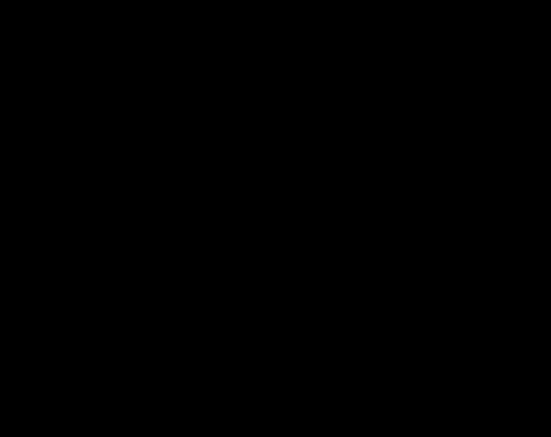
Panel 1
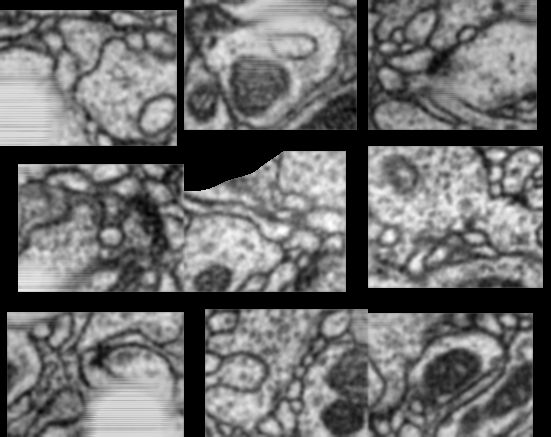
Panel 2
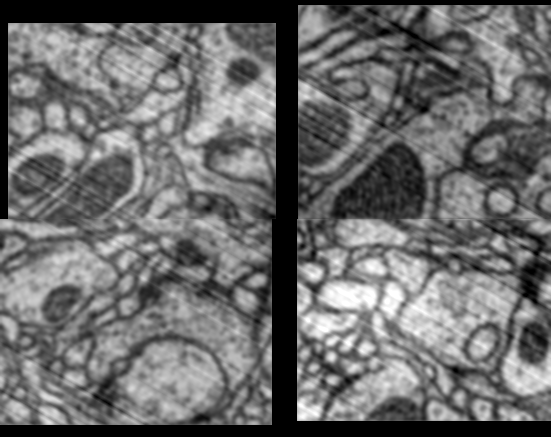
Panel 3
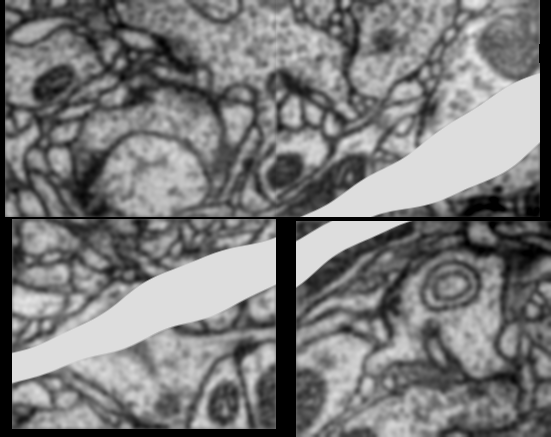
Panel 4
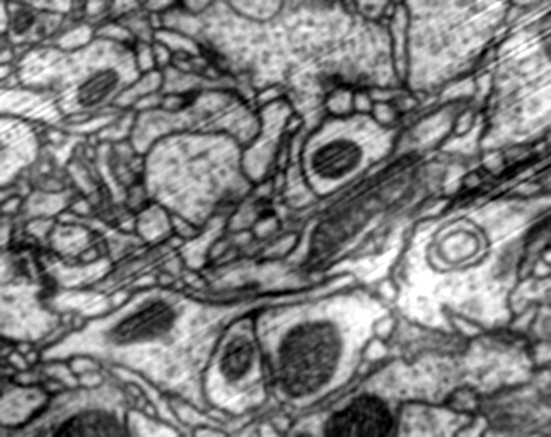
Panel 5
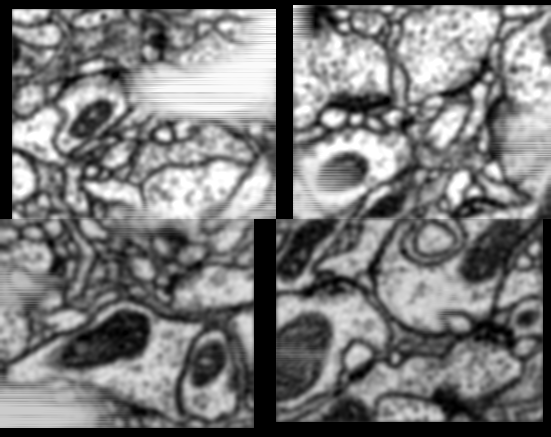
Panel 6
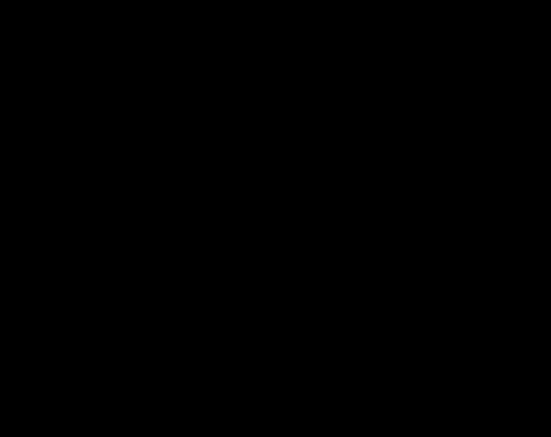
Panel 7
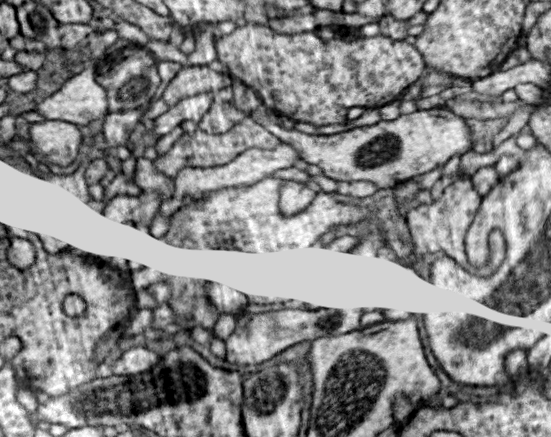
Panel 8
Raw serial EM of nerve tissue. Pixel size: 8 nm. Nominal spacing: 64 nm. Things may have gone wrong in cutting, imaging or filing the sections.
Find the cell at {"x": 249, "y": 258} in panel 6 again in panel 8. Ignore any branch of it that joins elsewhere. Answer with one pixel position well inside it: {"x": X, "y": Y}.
{"x": 341, "y": 246}

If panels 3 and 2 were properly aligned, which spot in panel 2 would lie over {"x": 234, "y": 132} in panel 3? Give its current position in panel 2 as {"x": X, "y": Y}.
{"x": 133, "y": 336}

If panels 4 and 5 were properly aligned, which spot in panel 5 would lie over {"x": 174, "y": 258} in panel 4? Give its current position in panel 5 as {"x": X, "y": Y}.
{"x": 212, "y": 268}

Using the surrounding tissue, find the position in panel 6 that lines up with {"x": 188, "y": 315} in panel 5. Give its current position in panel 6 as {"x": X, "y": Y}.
{"x": 157, "y": 326}

